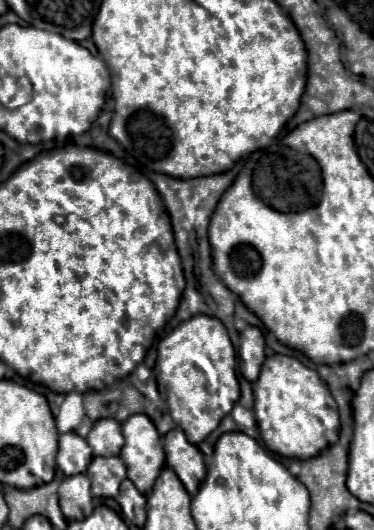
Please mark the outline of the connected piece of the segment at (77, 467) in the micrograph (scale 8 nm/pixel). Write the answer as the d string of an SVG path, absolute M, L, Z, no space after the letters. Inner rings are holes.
M75 432L61 434L58 440L57 467L65 476L83 474L93 460L93 450L85 438Z

